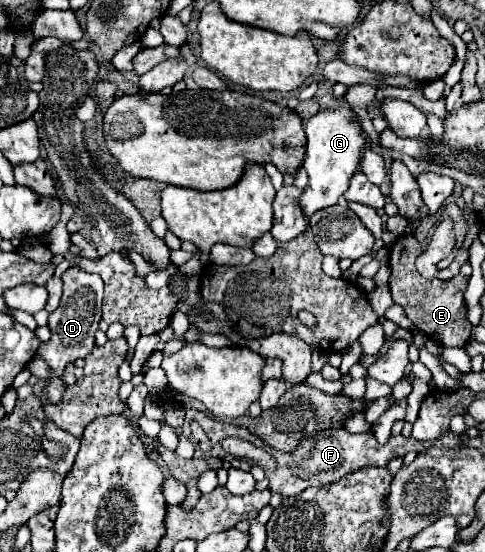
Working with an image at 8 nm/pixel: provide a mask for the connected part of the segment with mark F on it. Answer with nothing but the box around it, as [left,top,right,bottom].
[265,429,414,497]

